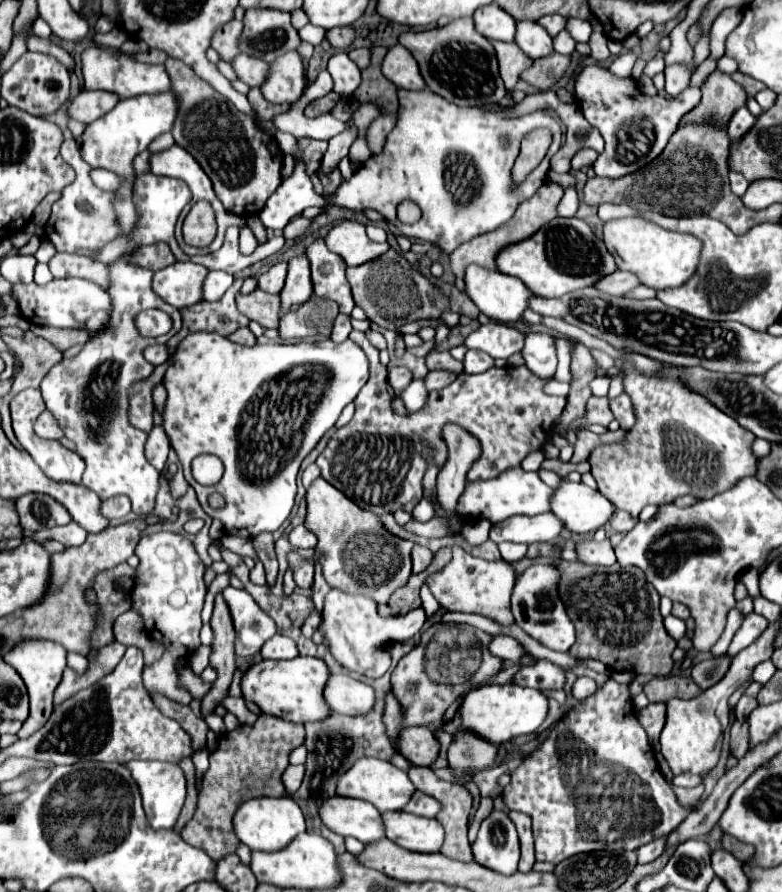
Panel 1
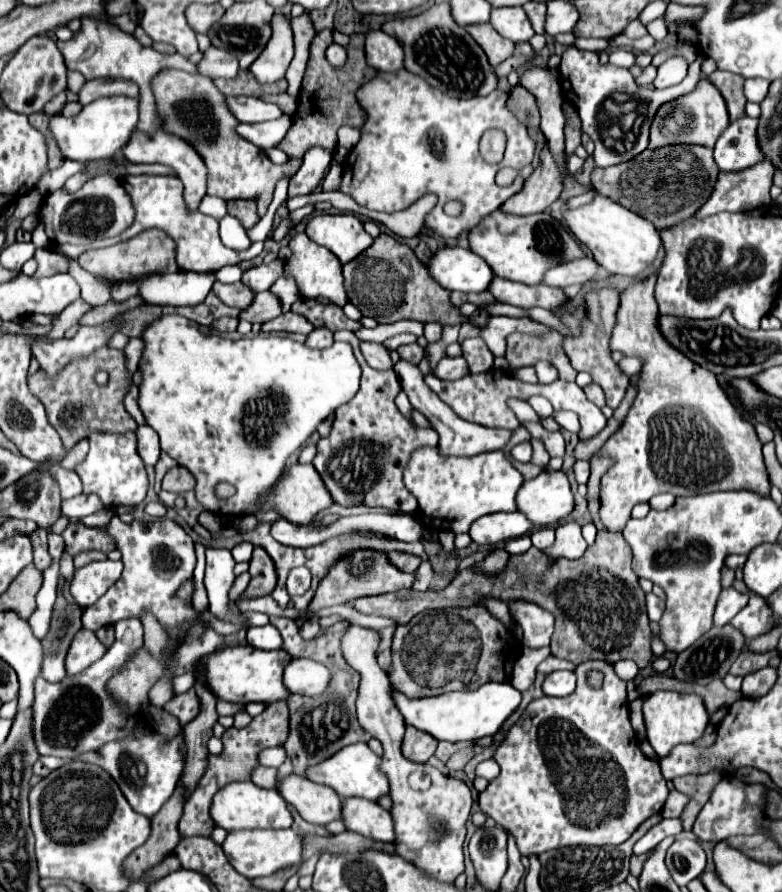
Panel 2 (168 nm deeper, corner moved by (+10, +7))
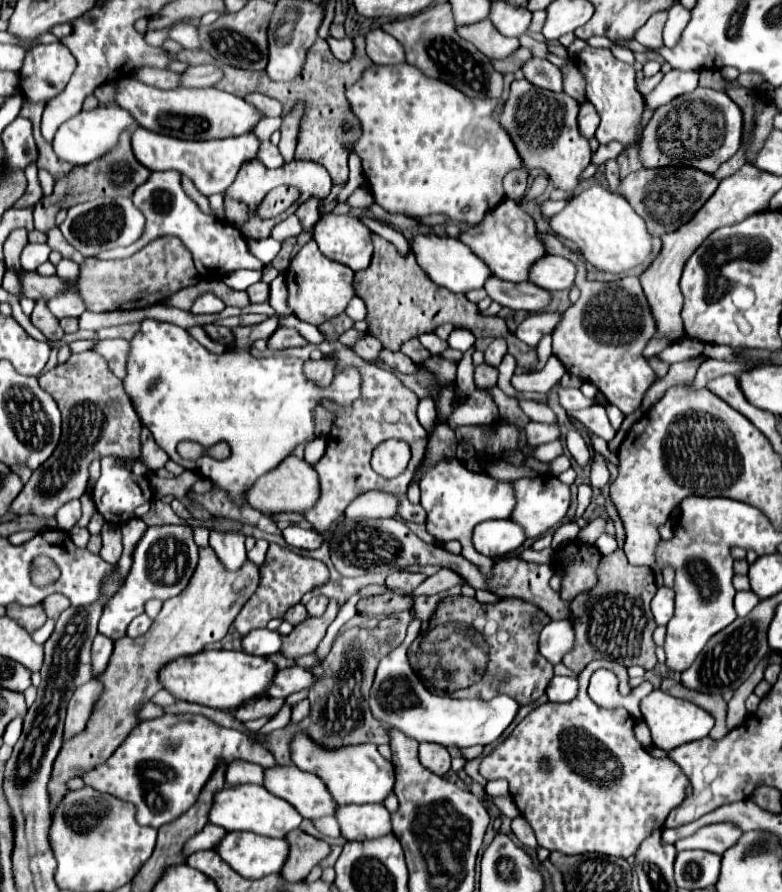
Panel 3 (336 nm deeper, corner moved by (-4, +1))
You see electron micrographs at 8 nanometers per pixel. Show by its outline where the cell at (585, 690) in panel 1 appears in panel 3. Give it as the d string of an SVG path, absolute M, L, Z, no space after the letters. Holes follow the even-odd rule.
M553 676L553 680L547 686L547 696L551 702L571 702L577 692L579 692L579 682L577 678L569 676Z

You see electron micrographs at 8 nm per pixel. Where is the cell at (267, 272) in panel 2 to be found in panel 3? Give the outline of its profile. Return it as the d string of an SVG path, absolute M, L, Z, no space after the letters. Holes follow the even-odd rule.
M257 282L247 288L247 294L249 294L251 302L267 302L269 300L269 284Z

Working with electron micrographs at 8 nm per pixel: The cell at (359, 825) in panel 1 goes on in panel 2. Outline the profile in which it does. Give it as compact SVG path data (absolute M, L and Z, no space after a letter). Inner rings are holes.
M289 774L277 782L277 792L307 822L323 826L331 820L341 820L341 798L329 786L311 782L299 774Z

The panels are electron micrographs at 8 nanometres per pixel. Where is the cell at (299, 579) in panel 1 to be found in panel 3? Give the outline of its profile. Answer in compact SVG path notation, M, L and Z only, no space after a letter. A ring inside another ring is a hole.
M313 596L309 602L307 602L307 612L309 616L321 616L327 608L327 598L325 596Z

